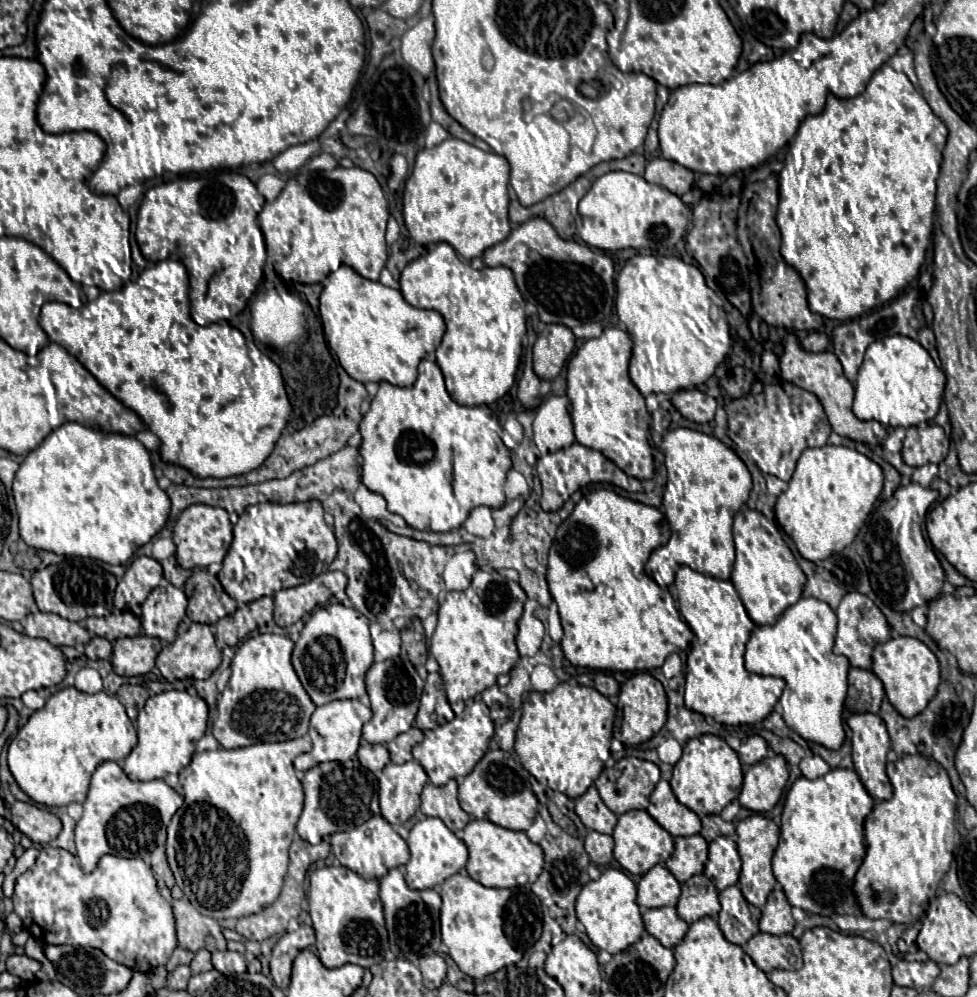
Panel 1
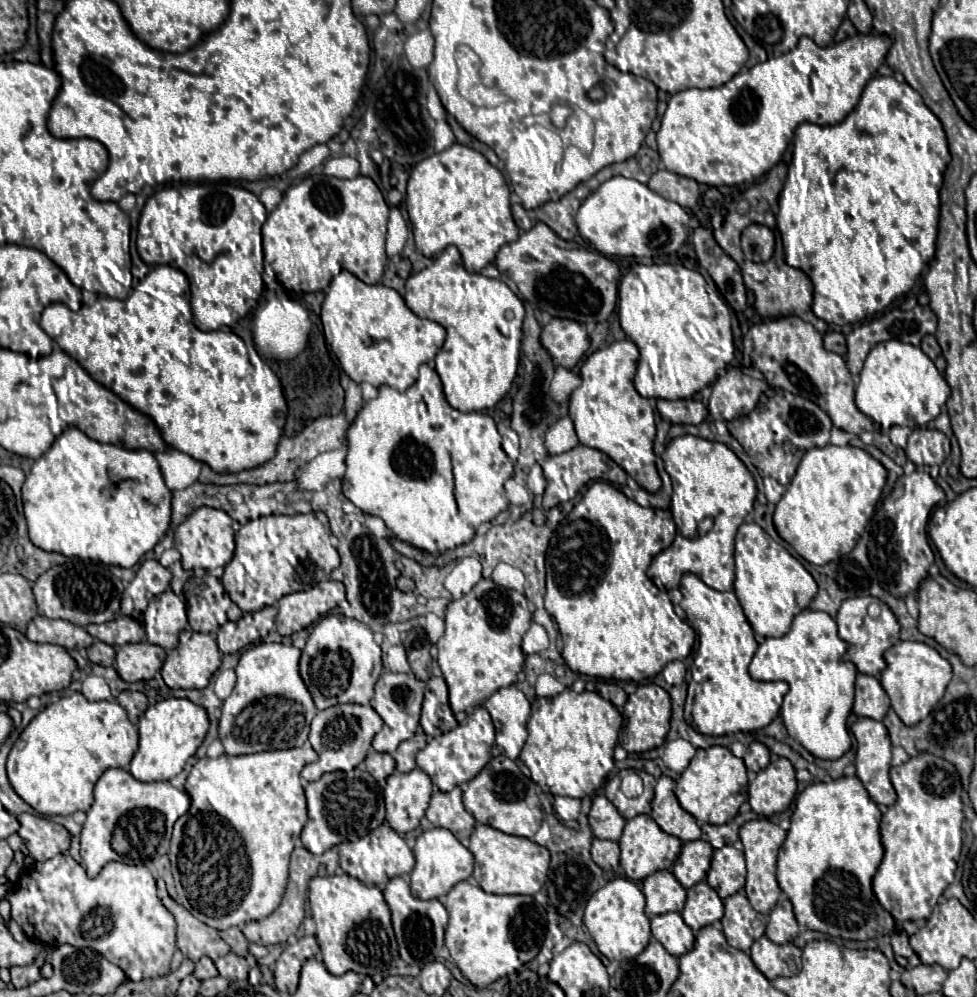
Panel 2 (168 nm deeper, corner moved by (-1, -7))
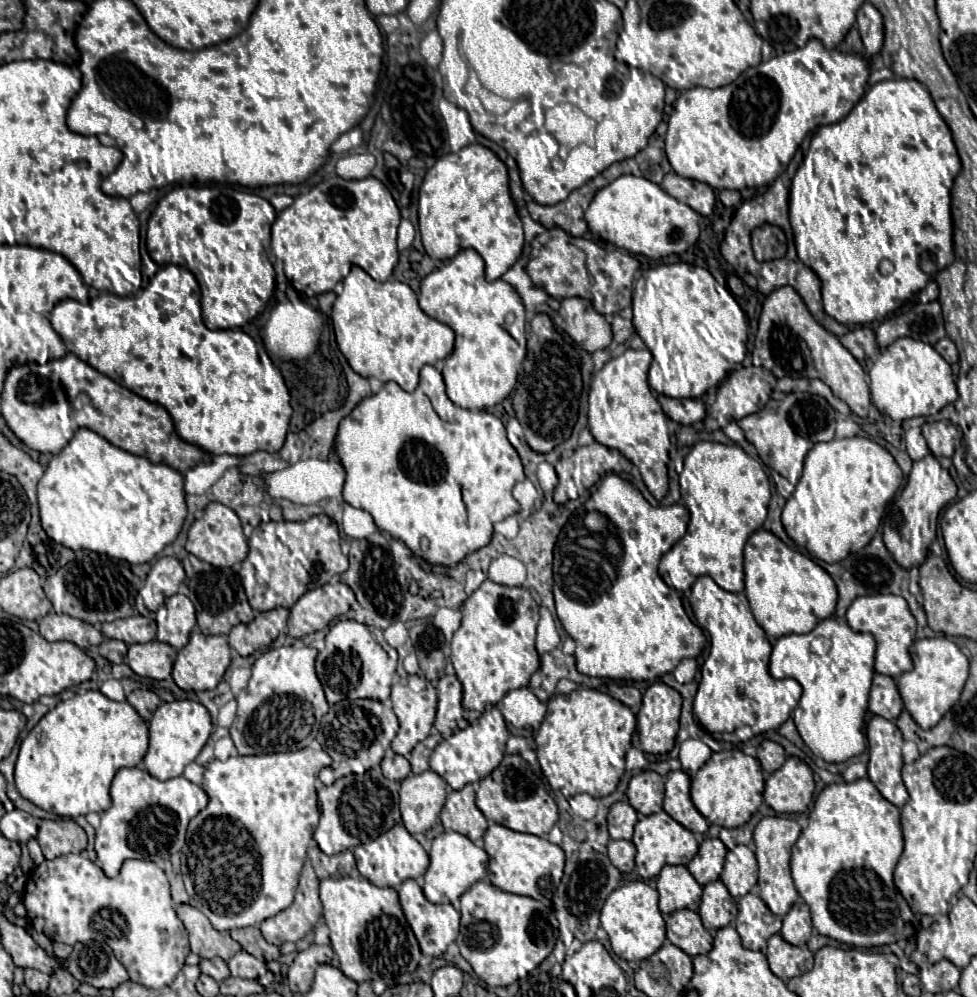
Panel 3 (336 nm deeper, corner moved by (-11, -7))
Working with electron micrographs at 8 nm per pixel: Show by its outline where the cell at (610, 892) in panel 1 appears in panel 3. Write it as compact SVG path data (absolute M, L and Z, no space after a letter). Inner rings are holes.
M641 880L627 882L609 894L601 908L601 928L607 932L611 948L619 958L627 962L645 960L661 948L665 940L665 922L657 908L657 902L657 890Z

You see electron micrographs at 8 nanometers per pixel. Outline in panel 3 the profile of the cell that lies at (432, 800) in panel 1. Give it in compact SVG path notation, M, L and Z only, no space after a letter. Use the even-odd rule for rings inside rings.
M471 784L447 796L439 818L445 830L465 834L473 842L479 840L487 830L487 820L483 812L475 806L475 790Z

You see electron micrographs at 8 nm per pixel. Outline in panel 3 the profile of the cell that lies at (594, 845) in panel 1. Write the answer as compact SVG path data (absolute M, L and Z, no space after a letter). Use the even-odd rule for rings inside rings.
M609 840L607 854L611 864L621 872L631 872L635 866L635 846L629 840Z

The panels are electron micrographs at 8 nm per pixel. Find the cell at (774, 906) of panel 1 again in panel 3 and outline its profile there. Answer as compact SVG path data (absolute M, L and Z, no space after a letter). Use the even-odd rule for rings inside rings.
M795 902L791 910L783 916L783 928L781 936L795 946L801 946L811 936L811 914L809 906L805 902Z

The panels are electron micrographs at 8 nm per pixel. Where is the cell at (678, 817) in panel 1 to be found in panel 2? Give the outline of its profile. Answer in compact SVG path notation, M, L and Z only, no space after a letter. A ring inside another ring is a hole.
M661 776L655 786L653 798L653 820L667 832L677 836L681 842L691 842L701 838L701 828L697 820L681 808L675 798L675 782L669 776Z

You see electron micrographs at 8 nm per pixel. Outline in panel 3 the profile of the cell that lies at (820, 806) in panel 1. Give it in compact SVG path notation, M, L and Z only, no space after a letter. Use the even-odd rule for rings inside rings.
M869 778L825 786L815 798L809 824L801 832L791 854L791 876L799 896L811 910L817 932L859 948L883 946L905 938L907 926L915 928L917 918L911 914L907 902L893 884L893 868L901 852L903 836L899 826L899 808L887 802Z

